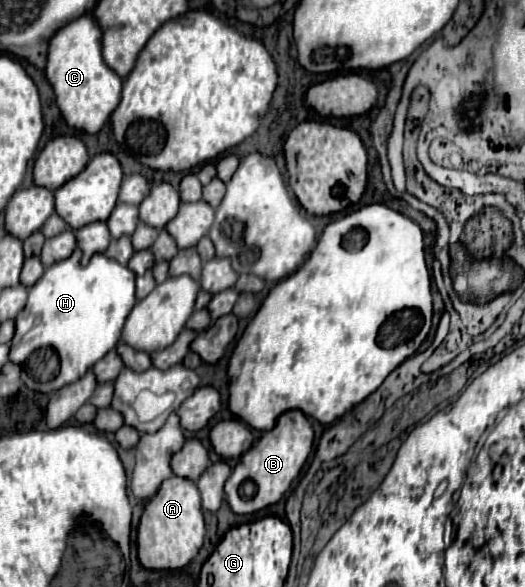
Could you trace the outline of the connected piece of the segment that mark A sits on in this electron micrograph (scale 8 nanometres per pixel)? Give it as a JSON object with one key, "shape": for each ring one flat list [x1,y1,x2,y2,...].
{"shape":[[179,476,167,478,159,492,145,506,137,532,139,560,149,570,175,570,187,566,203,546,205,522,201,514,199,490,191,480]]}

